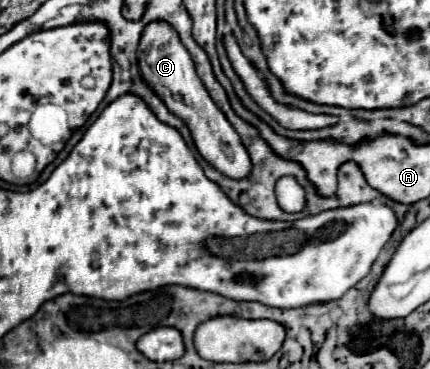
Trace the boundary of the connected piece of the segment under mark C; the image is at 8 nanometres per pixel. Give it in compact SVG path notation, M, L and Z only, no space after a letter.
M149 23L143 31L143 39L137 51L139 73L153 87L153 91L163 99L167 109L181 117L195 141L197 151L203 155L207 163L211 163L219 173L229 179L247 179L251 175L251 157L241 143L241 137L231 127L223 111L213 103L201 79L195 73L195 65L173 27L167 23Z

